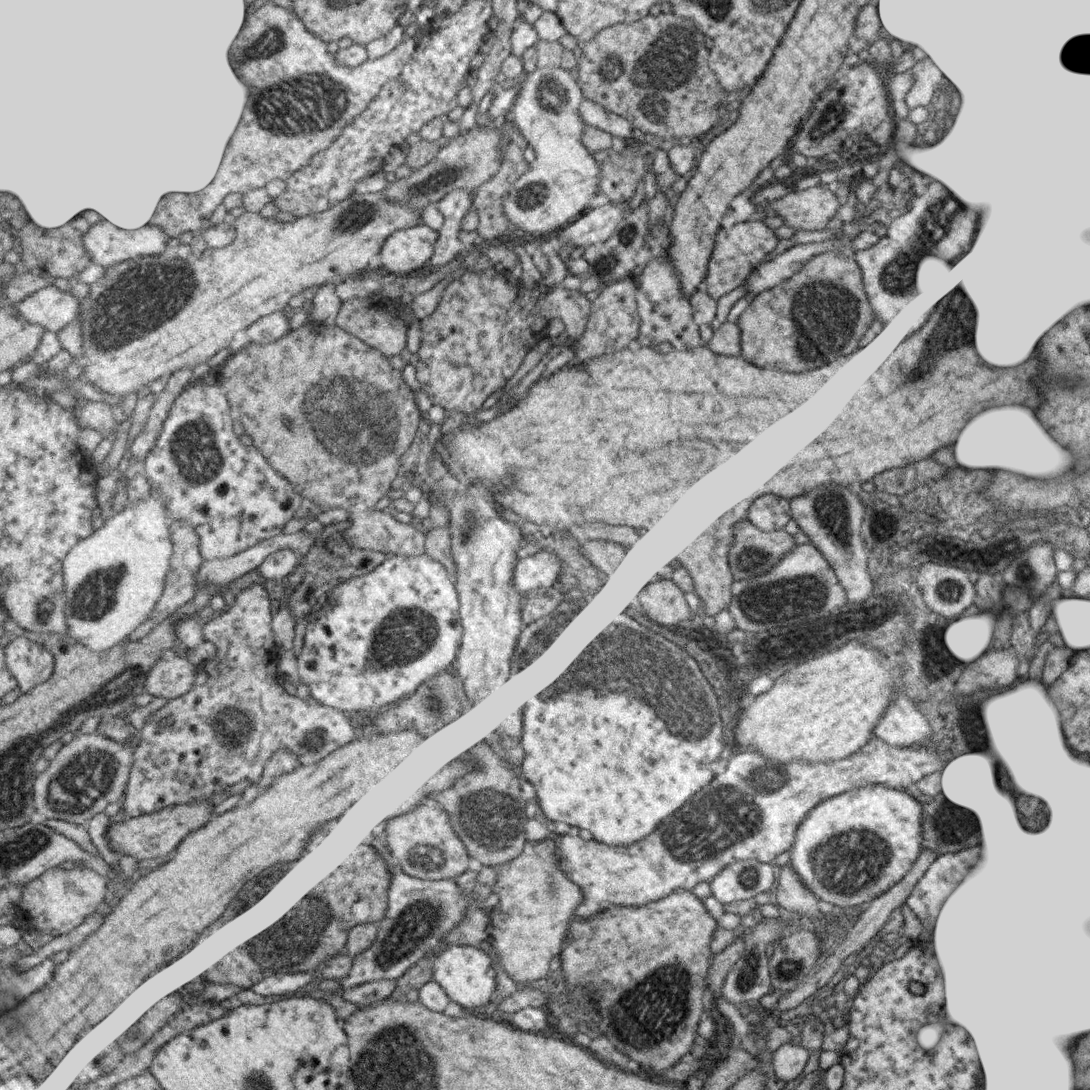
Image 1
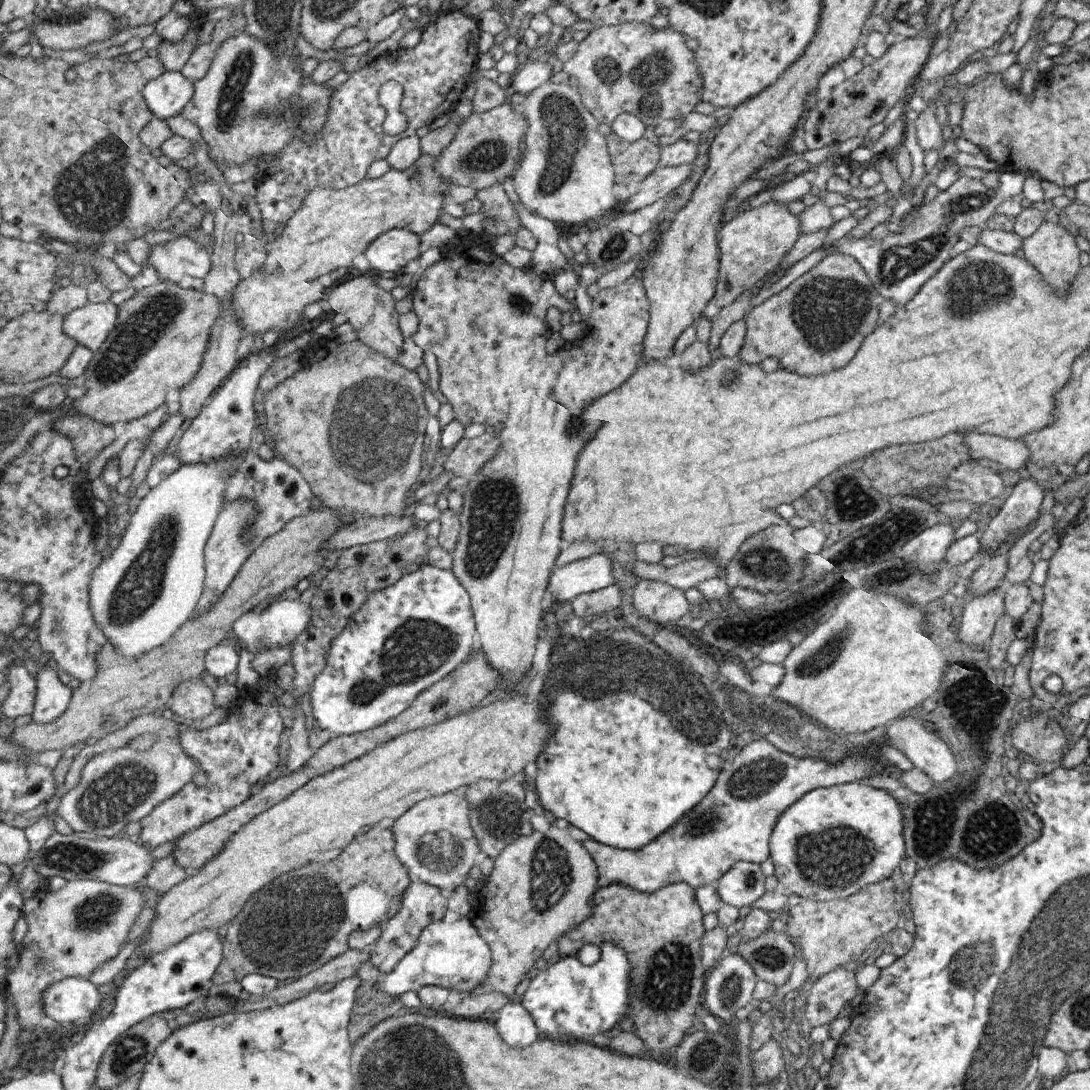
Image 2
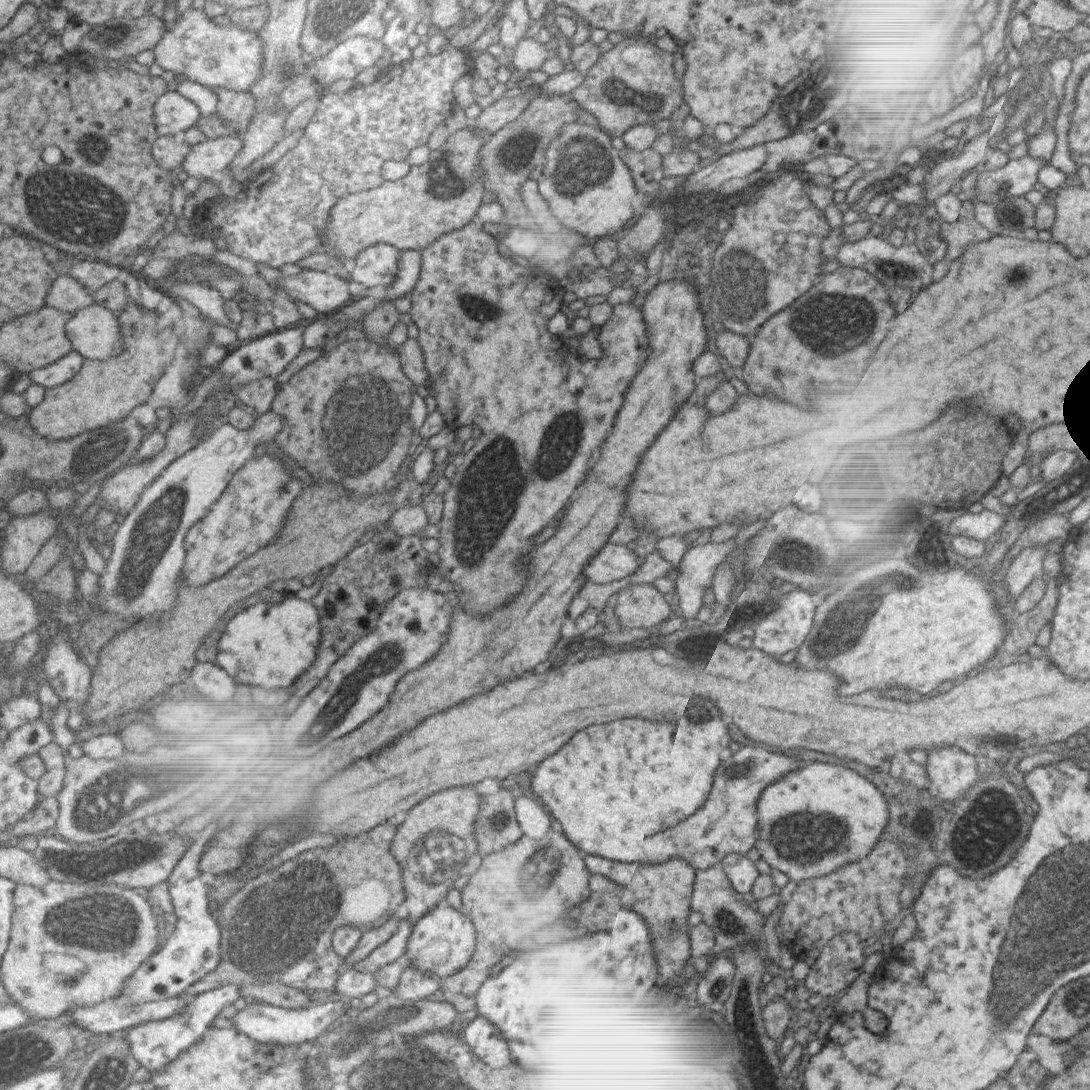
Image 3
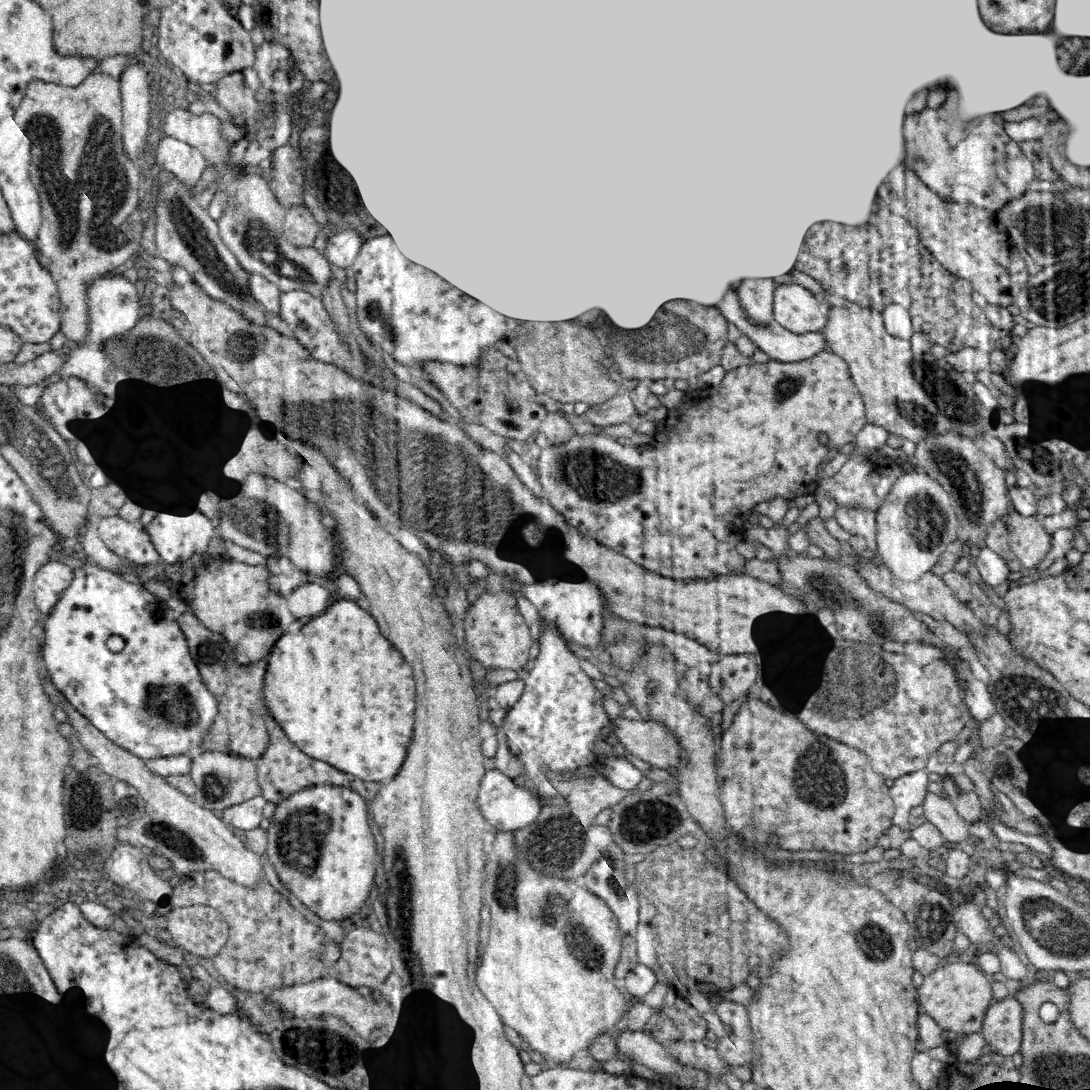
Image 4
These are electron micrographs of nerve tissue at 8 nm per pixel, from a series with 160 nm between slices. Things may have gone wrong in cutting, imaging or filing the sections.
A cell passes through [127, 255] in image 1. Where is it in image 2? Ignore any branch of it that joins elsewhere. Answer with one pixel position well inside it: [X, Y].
[183, 256]

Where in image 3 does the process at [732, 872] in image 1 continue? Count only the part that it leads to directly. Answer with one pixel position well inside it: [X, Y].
[742, 872]

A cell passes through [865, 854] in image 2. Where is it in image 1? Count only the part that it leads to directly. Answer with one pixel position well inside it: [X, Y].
[850, 849]

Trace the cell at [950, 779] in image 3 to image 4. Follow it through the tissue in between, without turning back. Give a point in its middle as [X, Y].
[365, 1014]

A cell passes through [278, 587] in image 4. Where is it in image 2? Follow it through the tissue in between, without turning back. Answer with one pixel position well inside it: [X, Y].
[498, 812]

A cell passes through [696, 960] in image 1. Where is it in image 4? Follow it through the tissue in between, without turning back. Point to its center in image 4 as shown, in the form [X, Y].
[238, 729]

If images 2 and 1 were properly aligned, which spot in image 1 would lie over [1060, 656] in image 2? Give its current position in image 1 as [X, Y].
[1086, 680]

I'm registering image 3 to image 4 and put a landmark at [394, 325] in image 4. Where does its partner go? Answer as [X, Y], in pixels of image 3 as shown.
[308, 659]

